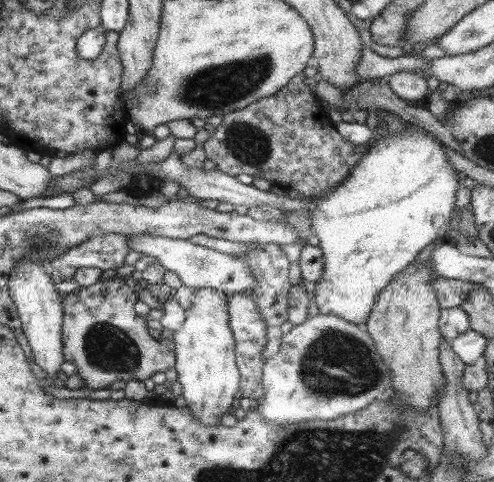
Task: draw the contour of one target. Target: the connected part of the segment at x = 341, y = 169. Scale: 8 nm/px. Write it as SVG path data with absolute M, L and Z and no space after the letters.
M300 73L276 94L223 116L221 124L204 143L206 158L216 164L215 170L234 177L238 174L250 174L254 179L260 177L286 191L296 190L303 194L303 198L318 198L342 184L353 166L369 150L368 144L353 145L335 129L328 109L307 85L306 78Z

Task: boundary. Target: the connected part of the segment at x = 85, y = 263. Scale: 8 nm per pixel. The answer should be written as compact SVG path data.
M126 235L92 236L58 256L58 260L54 260L49 266L49 276L54 284L58 284L73 278L79 268L116 270L124 265L130 251Z

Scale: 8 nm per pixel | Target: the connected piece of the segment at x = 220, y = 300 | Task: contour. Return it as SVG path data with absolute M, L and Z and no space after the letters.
M191 288L191 306L185 310L186 316L182 328L173 334L174 352L177 370L177 381L183 386L182 396L187 400L187 406L205 425L218 424L223 414L230 412L232 401L240 395L239 386L241 374L236 362L236 342L230 330L227 297L215 288Z

